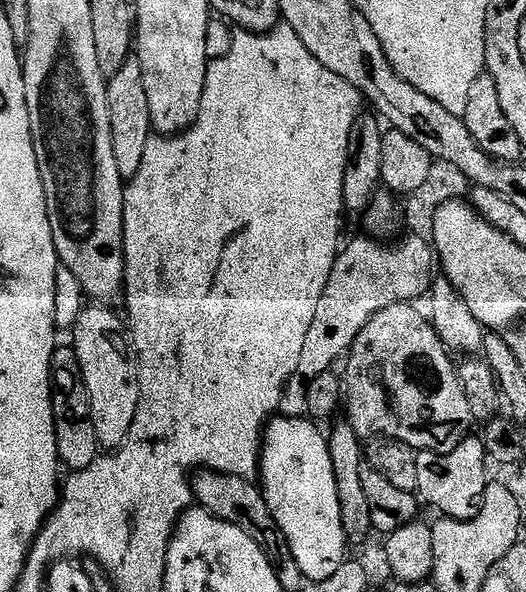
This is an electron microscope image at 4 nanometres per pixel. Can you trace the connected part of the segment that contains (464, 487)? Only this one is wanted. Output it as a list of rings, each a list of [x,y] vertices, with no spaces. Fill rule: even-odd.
[[[469,435],[454,451],[445,453],[417,452],[418,487],[416,493],[425,506],[433,505],[437,514],[453,517],[455,521],[469,521],[478,515],[484,502],[484,492],[488,490],[490,460],[484,450],[484,442],[479,436]]]

